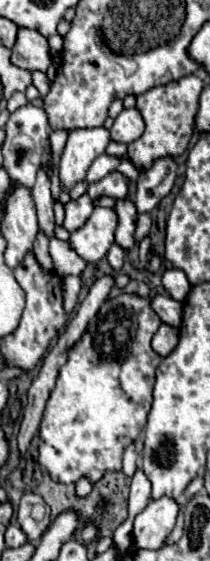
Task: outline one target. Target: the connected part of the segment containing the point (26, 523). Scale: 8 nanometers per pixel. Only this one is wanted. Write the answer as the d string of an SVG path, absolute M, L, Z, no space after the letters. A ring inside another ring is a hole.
M26 493L26 495L22 495L20 507L18 507L18 523L20 523L20 527L22 527L22 531L26 533L26 537L28 537L30 543L38 541L38 539L42 537L42 533L46 531L46 527L50 525L50 515L46 515L46 517L44 517L42 521L38 521L38 523L30 517L30 509L32 509L34 503L44 505L42 497L38 497L38 495L34 495L34 493Z

